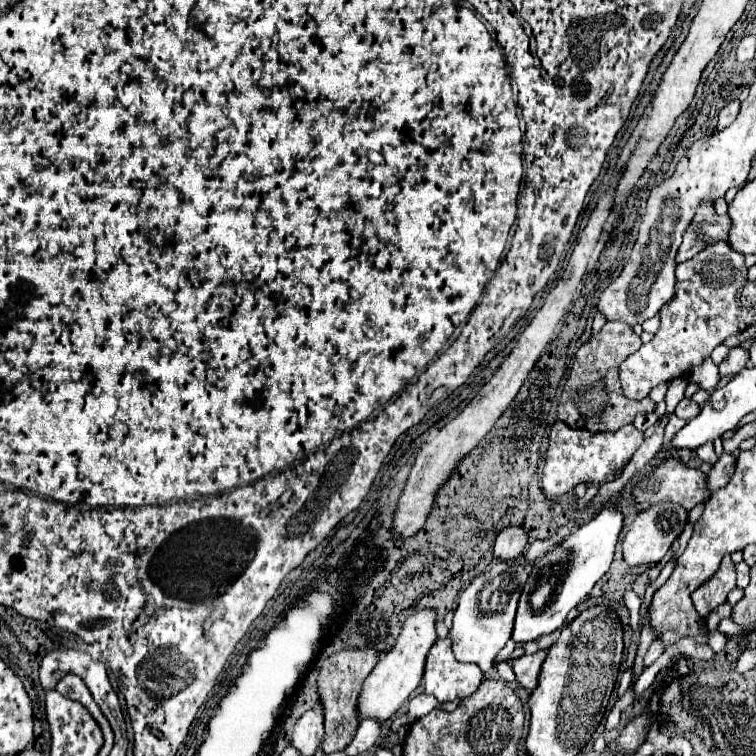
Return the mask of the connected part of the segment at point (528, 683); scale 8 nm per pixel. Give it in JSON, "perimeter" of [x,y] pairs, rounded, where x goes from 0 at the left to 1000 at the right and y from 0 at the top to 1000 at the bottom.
{"perimeter":[[[709,861],[709,864],[696,864],[685,872],[677,874],[677,882],[680,882],[680,890],[683,890],[683,901],[698,911],[698,914],[706,914],[709,906],[712,906],[712,890],[714,890],[714,882],[722,872],[722,861]]]}

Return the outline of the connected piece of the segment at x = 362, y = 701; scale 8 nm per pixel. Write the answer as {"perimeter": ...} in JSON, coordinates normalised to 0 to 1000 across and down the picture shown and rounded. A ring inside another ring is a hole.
{"perimeter":[[[558,806],[558,808],[548,811],[542,819],[537,819],[521,858],[503,869],[503,874],[497,877],[497,882],[492,885],[492,890],[487,893],[487,898],[479,906],[479,914],[471,927],[471,946],[476,948],[476,954],[495,951],[503,959],[508,959],[526,943],[532,930],[556,906],[563,866],[569,861],[569,853],[579,845],[574,824],[577,824],[577,811],[571,806]]]}

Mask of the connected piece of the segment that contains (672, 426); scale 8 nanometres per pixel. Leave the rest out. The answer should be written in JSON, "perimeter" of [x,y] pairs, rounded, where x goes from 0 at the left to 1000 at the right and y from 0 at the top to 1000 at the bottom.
{"perimeter":[[[889,549],[886,552],[886,557],[884,557],[884,562],[881,562],[881,573],[878,573],[878,589],[884,589],[886,583],[889,583],[889,578],[902,567],[907,562],[907,557],[905,554],[899,554],[899,552],[894,552],[894,549]]]}

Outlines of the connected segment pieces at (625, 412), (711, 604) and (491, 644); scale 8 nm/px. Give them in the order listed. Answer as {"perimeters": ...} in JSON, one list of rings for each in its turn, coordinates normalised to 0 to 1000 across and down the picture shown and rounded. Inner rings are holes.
{"perimeters":[[[[804,425],[778,454],[772,454],[762,472],[754,491],[754,499],[746,509],[741,533],[738,533],[738,554],[746,557],[757,567],[778,567],[780,573],[791,570],[817,570],[820,565],[839,557],[839,552],[849,544],[865,544],[868,533],[862,528],[852,530],[833,530],[820,520],[820,504],[817,504],[817,483],[839,467],[849,456],[847,446],[820,425]],[[791,522],[799,522],[794,528]]],[[[960,734],[952,745],[952,753],[944,758],[944,763],[931,769],[931,774],[926,774],[921,779],[921,784],[915,784],[921,808],[929,816],[937,816],[937,811],[942,806],[960,798],[960,787],[971,776],[974,776],[974,755],[971,755],[971,745],[968,745],[966,734]]],[[[680,742],[651,745],[651,750],[643,758],[632,761],[608,787],[606,803],[601,808],[601,827],[595,832],[598,861],[608,877],[627,877],[635,882],[638,890],[643,890],[651,882],[656,864],[669,853],[669,848],[677,840],[685,792],[690,784],[690,774],[698,769],[698,761],[701,750],[696,745],[690,747]]]]}

